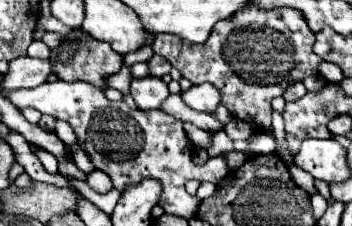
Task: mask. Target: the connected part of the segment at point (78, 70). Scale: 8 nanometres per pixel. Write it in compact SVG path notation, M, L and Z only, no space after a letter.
M74 30L72 34L68 34L60 48L52 50L50 52L50 64L52 64L52 72L60 78L60 80L66 80L66 82L76 82L76 80L82 80L82 82L88 82L96 88L102 88L104 90L104 78L106 76L112 76L116 74L122 64L124 64L124 58L120 54L116 54L112 50L112 46L108 46L106 42L100 42L100 40L92 40L84 34L84 30Z

